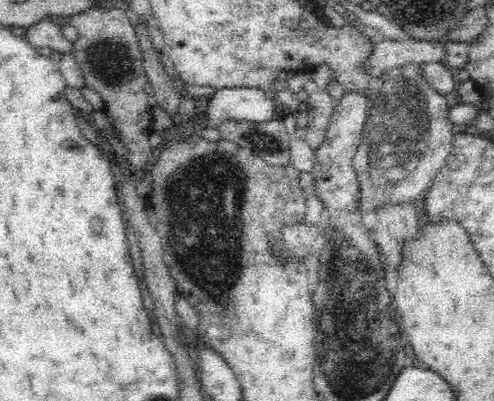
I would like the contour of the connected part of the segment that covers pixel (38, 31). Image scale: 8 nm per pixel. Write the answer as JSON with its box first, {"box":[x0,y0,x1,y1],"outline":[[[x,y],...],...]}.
{"box":[22,19,70,52],"outline":[[[46,19],[26,27],[22,36],[32,47],[50,47],[56,51],[67,52],[70,43],[58,29],[56,20]]]}

